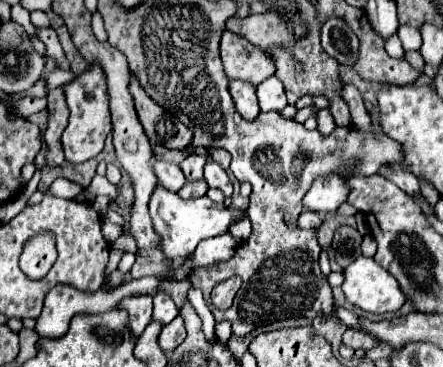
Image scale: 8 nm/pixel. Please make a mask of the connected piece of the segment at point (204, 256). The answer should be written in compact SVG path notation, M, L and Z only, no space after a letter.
M230 233L212 237L212 239L204 239L204 243L198 243L194 251L194 259L186 259L182 267L174 269L174 279L186 279L196 267L208 267L208 265L214 265L218 261L232 257L236 247L238 243L232 239Z

